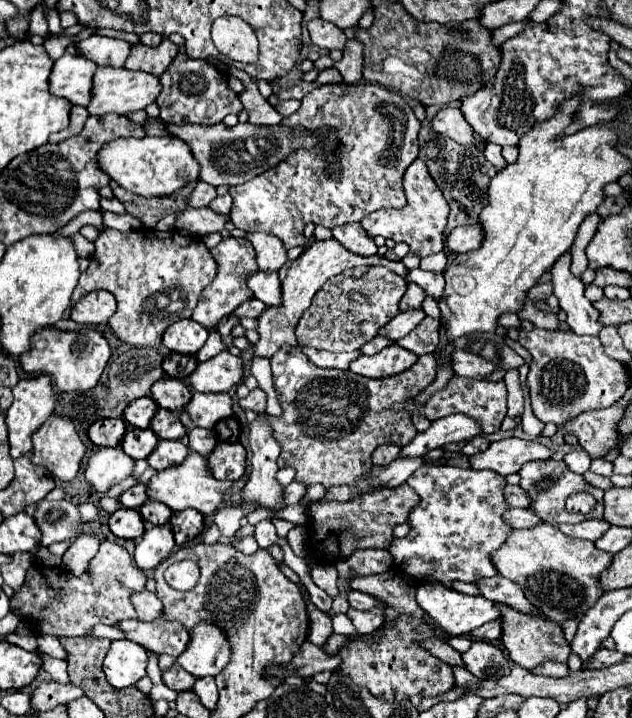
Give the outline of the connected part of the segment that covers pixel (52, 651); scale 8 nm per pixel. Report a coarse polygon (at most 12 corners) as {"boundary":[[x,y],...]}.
{"boundary":[[36,635],[40,651],[66,661],[68,653],[52,635]]}

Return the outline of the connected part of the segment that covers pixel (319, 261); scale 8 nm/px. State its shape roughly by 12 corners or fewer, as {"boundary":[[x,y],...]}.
{"boundary":[[312,243],[278,271],[280,307],[256,319],[254,357],[296,347],[294,329],[330,277],[388,259]]}

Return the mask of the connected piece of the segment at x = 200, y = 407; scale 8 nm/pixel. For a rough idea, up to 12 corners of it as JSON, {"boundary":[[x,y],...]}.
{"boundary":[[192,391],[184,407],[194,425],[212,429],[232,415],[228,393]]}

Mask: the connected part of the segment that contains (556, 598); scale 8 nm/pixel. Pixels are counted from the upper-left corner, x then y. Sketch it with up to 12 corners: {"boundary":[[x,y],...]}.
{"boundary":[[550,523],[512,529],[490,559],[564,623],[602,595],[612,555]]}

